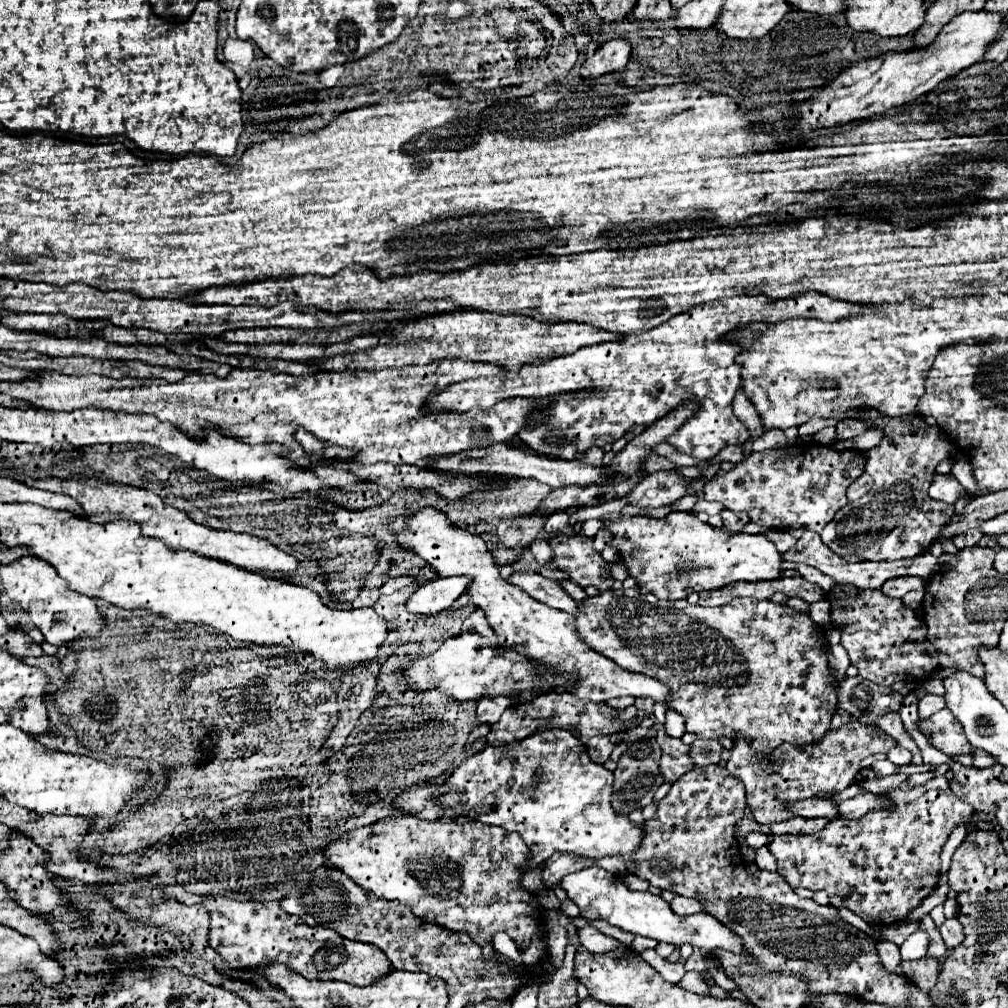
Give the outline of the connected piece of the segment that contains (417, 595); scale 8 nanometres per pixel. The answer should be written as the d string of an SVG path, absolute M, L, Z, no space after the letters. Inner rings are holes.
M447 577L427 581L405 601L405 607L411 613L435 615L443 609L449 609L453 601L467 589L469 583L471 583L469 577Z

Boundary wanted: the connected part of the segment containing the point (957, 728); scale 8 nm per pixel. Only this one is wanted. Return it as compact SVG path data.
M947 707L937 711L929 719L921 719L919 729L931 741L933 747L941 749L943 753L950 757L971 754L973 751L969 741L967 741L967 737L965 737L965 733L963 733L963 727L949 713Z

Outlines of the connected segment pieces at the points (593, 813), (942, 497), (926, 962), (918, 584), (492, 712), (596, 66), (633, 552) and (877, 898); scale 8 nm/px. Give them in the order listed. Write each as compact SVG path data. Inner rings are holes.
M547 729L537 731L531 737L525 737L523 741L515 741L515 745L501 745L501 747L485 747L477 753L473 753L467 761L463 761L441 787L431 789L425 785L413 785L409 793L395 799L395 805L409 811L411 815L417 815L421 819L441 819L453 815L449 809L439 809L435 799L443 793L447 793L451 787L457 791L463 791L463 805L459 807L459 813L471 815L473 819L479 819L487 825L499 825L507 831L517 831L527 847L533 853L533 859L529 867L533 869L537 863L549 859L555 851L561 853L573 853L585 859L601 859L601 857L621 857L625 861L627 871L635 869L635 849L639 849L643 841L645 829L641 825L635 825L629 821L627 815L615 813L611 805L613 797L613 773L607 771L603 765L593 763L589 759L587 747L567 729ZM531 771L541 771L539 787L525 793L525 783L531 783Z
M937 473L935 481L931 483L929 497L937 499L937 501L943 501L943 503L955 505L959 499L971 501L973 495L969 495L969 491L955 477L951 477L951 475L939 475Z
M923 957L919 961L903 961L903 971L905 975L909 975L909 979L913 979L913 983L929 993L935 983L937 983L937 975L939 975L939 963L937 959L931 959L931 957Z
M895 577L883 583L881 591L889 597L903 597L909 591L923 591L927 581L923 577Z
M495 697L495 699L481 699L477 703L477 721L483 725L493 725L499 721L501 713L507 709L509 699L507 697Z
M613 39L603 43L583 63L581 77L597 77L609 71L621 71L631 59L631 43L627 39Z
M673 511L665 519L621 515L615 523L605 521L605 527L613 533L611 545L621 553L639 589L643 593L653 591L659 599L685 599L691 591L701 593L735 581L763 581L783 575L783 555L765 535L729 535L709 523L701 523L689 511ZM695 541L701 541L701 547Z
M939 775L925 785L909 787L907 783L901 783L897 789L889 789L885 793L897 803L895 811L873 811L871 817L875 817L875 825L863 833L863 847L853 839L849 841L847 835L851 835L851 819L835 819L829 821L821 831L811 835L791 833L791 835L769 835L767 849L777 859L777 873L795 889L805 887L811 891L823 889L827 891L833 907L847 907L853 913L857 913L867 923L893 923L895 919L903 919L907 911L917 907L927 895L933 893L937 885L939 875L939 853L951 835L951 831L969 821L975 809L963 801L959 801L951 789L945 775Z

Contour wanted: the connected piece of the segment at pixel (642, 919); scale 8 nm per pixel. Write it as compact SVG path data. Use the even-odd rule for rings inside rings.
M593 865L587 869L575 871L571 875L565 875L561 879L561 887L567 891L567 897L581 909L581 917L585 917L585 919L605 919L623 931L651 937L651 939L669 943L673 947L691 945L691 947L703 949L707 953L713 949L727 949L737 955L747 955L743 939L729 927L721 925L715 917L711 917L707 913L679 917L671 909L671 905L667 901L663 901L659 895L653 895L649 891L643 891L643 893L631 891L617 875L613 875L601 867Z

